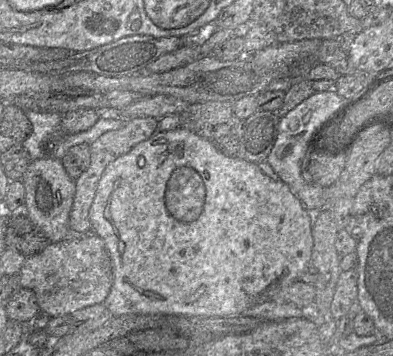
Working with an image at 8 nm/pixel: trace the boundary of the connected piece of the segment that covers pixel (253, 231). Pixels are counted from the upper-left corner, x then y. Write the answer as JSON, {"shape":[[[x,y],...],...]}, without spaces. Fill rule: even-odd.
{"shape":[[[184,128],[156,131],[150,138],[134,146],[107,165],[98,182],[89,210],[91,233],[99,236],[110,255],[113,284],[103,305],[113,317],[125,315],[235,317],[247,308],[268,300],[281,288],[298,280],[310,263],[313,237],[313,214],[281,180],[273,180],[257,163],[222,154],[214,143]]]}

